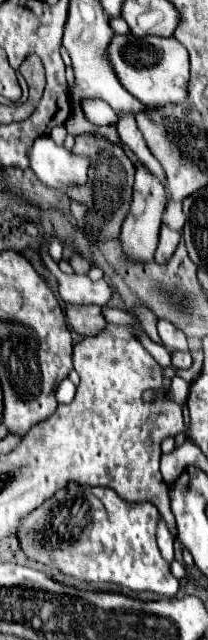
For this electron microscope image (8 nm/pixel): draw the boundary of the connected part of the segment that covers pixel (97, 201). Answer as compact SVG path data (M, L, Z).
M81 134L75 136L75 154L83 154L91 158L91 168L89 168L89 182L79 190L79 188L69 188L69 196L77 202L83 202L89 206L89 216L87 216L87 226L93 228L95 234L101 238L117 238L121 232L121 224L129 212L129 202L131 202L131 188L133 188L133 176L135 176L135 166L123 152L123 148L113 146L109 140L101 136L91 136L91 134Z

